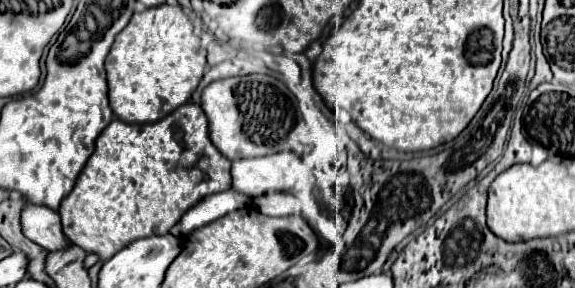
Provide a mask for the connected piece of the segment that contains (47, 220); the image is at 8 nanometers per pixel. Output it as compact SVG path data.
M28 202L22 210L20 224L22 224L22 234L46 250L60 250L68 244L60 226L58 212L48 206L38 206Z

